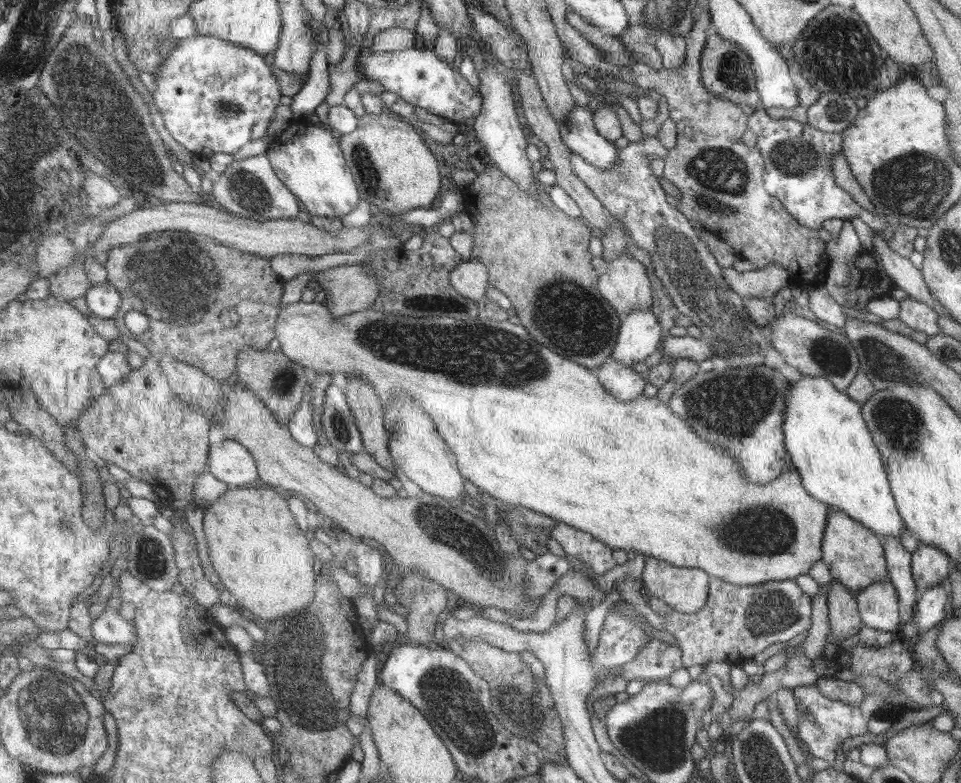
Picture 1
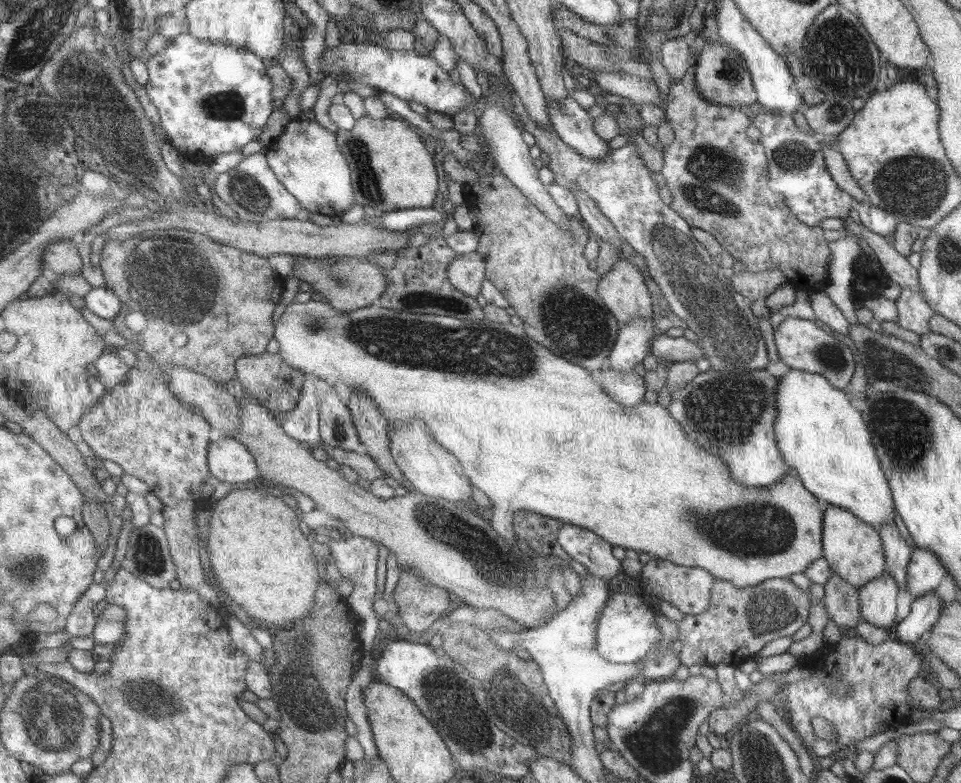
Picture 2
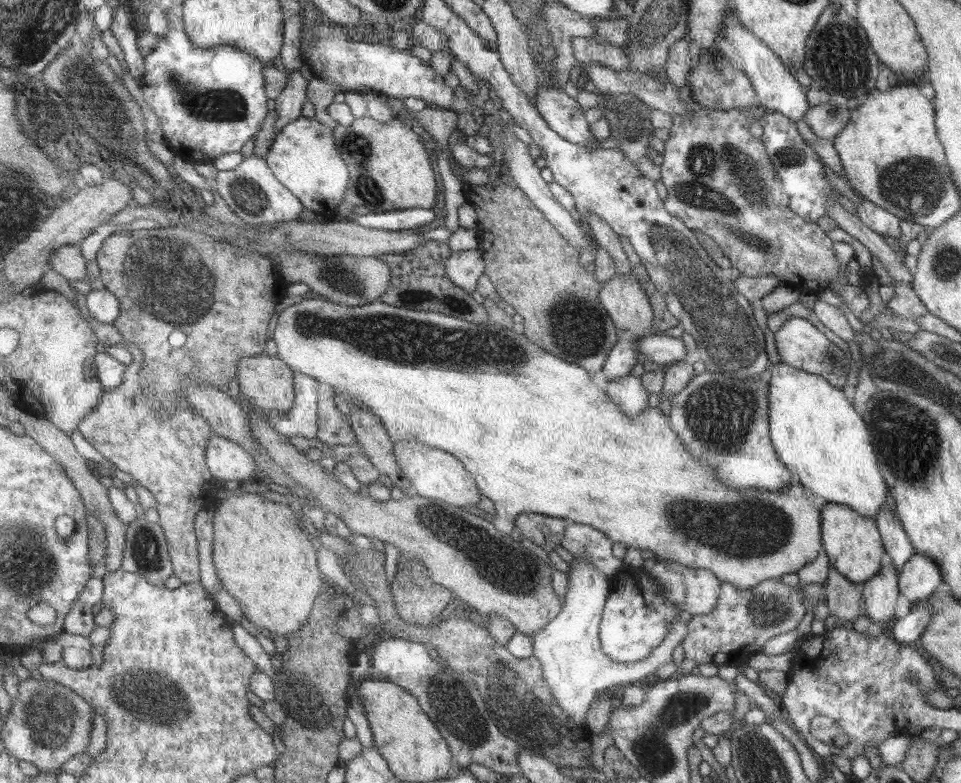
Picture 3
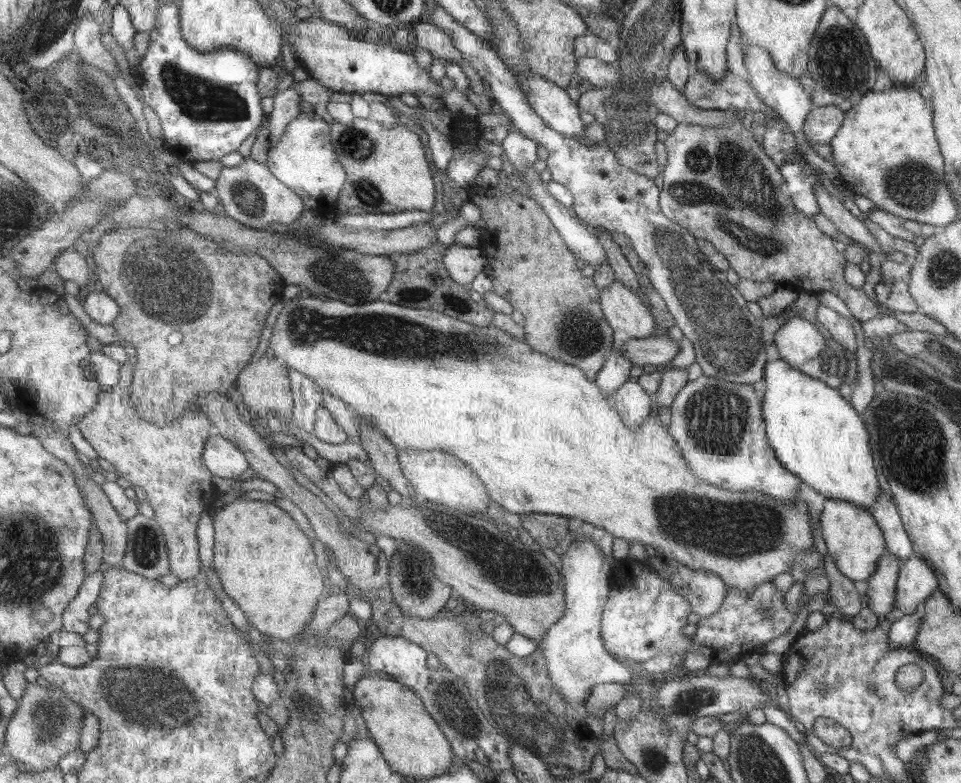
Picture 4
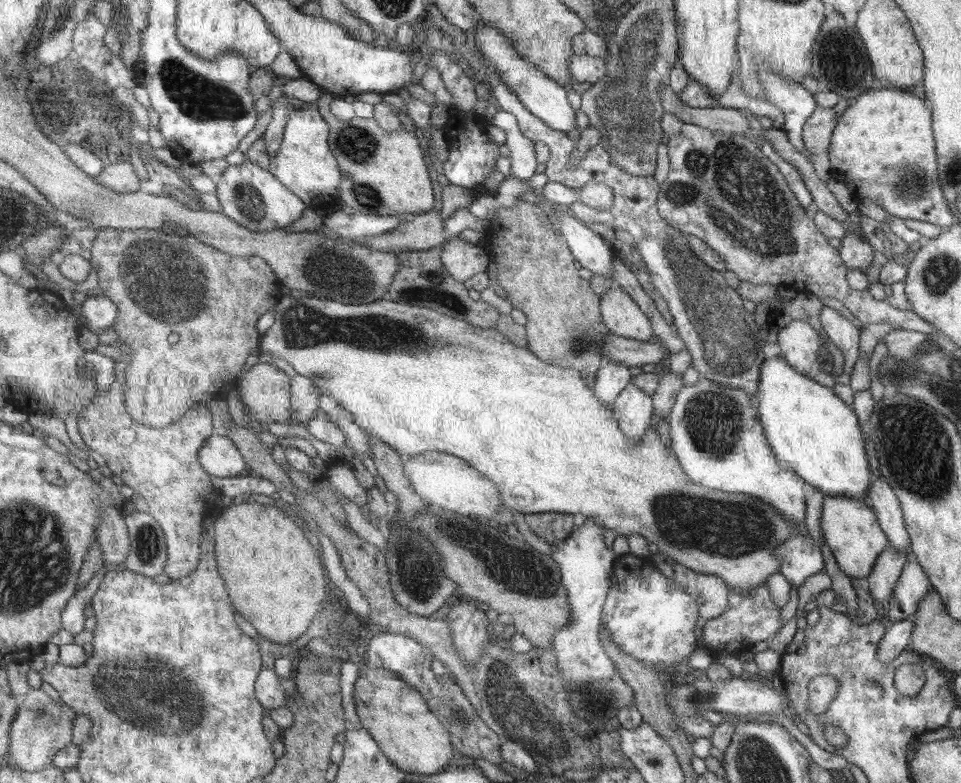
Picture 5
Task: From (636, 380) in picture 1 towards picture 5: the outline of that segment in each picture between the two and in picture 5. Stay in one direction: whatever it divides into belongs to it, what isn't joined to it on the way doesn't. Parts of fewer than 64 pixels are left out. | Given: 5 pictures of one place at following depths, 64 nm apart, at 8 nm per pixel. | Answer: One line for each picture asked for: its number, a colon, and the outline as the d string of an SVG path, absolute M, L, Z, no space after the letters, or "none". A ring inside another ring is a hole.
2: M611 368L603 370L603 388L619 402L625 406L639 406L641 402L647 400L647 380L645 376L633 372L621 372Z
3: M621 376L607 380L605 392L617 402L629 416L641 414L651 404L651 392L645 388L641 376Z
4: M633 376L617 392L611 392L611 400L617 404L627 426L645 424L645 420L655 412L655 396L649 394L639 378Z
5: M629 384L613 402L613 410L619 416L619 424L633 440L643 440L655 418L655 398L637 384Z

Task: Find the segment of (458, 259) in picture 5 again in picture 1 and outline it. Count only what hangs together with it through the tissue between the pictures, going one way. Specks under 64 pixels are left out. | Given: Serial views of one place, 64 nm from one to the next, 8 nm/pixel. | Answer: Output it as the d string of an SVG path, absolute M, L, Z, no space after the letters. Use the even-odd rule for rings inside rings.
M475 258L469 262L461 262L451 274L451 286L457 290L457 294L475 302L487 300L487 288L491 288L489 280L489 268Z

